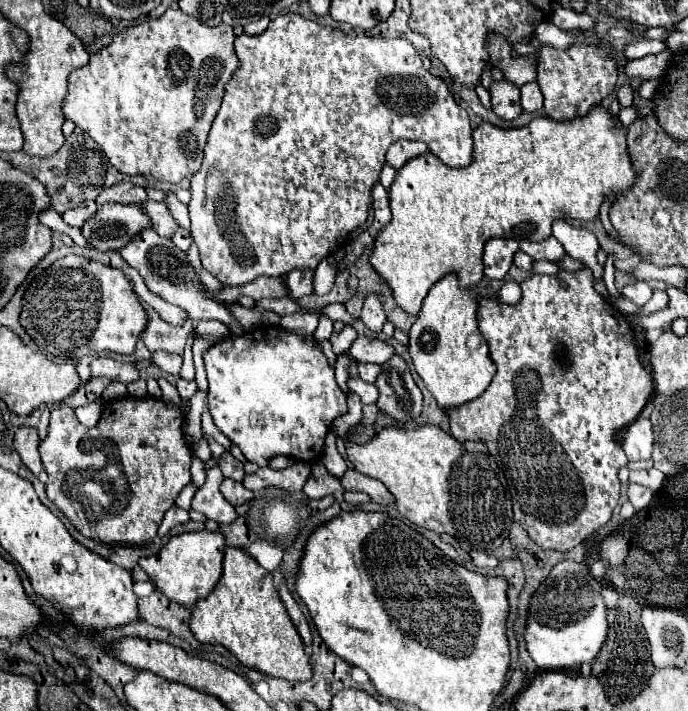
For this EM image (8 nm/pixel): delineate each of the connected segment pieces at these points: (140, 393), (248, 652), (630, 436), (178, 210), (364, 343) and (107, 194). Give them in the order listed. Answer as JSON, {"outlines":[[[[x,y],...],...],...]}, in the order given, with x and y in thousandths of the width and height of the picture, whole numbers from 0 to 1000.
{"outlines":[[[[202,532],[199,537],[190,537],[185,546],[188,546],[190,560],[214,560],[214,543],[208,532]]],[[[327,771],[321,816],[310,833],[281,855],[278,889],[289,903],[321,906],[356,937],[374,940],[397,954],[414,954],[420,959],[455,954],[455,931],[406,841],[397,807],[353,771]]],[[[926,588],[911,610],[908,610],[908,622],[906,622],[906,633],[914,644],[914,650],[926,650],[926,647],[943,647],[946,636],[949,636],[949,605],[946,605],[946,594],[938,588]]],[[[251,270],[243,273],[243,290],[246,290],[246,298],[251,301],[251,307],[257,309],[257,315],[275,323],[275,301],[272,301],[272,290],[263,287]]],[[[522,473],[510,489],[504,492],[507,501],[513,501],[519,509],[539,509],[539,512],[560,512],[563,506],[568,506],[577,495],[574,489],[554,478],[554,475],[533,475],[533,473]]],[[[176,256],[176,259],[167,259],[156,267],[150,267],[144,276],[141,276],[141,290],[150,290],[153,284],[173,284],[173,287],[205,287],[214,281],[214,273],[211,273],[211,264],[193,259],[193,256]]]]}

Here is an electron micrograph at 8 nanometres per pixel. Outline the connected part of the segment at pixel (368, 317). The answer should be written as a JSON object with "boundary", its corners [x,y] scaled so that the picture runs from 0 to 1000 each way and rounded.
{"boundary":[[[539,411],[531,416],[528,425],[528,439],[525,439],[525,450],[531,453],[531,459],[542,467],[554,467],[557,456],[563,453],[563,442],[557,436],[557,425],[554,416],[548,411]]]}

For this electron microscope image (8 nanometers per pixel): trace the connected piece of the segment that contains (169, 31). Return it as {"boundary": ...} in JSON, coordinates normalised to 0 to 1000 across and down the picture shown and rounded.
{"boundary":[[[246,11],[234,25],[225,25],[225,28],[214,28],[214,31],[205,31],[199,37],[188,37],[182,42],[176,42],[156,65],[150,65],[147,70],[135,73],[129,87],[112,98],[106,98],[100,104],[100,115],[97,115],[97,135],[92,138],[92,146],[89,146],[89,158],[97,169],[106,169],[121,186],[126,186],[141,203],[144,208],[156,217],[158,228],[176,239],[179,245],[188,245],[188,248],[217,248],[217,250],[228,250],[228,253],[240,253],[240,256],[263,256],[266,250],[272,248],[281,248],[281,242],[286,242],[292,236],[292,225],[295,225],[295,208],[298,208],[298,200],[301,200],[301,188],[307,183],[307,174],[313,169],[313,160],[321,149],[321,141],[324,141],[324,129],[327,129],[327,118],[339,110],[339,104],[347,98],[347,82],[342,76],[342,68],[339,68],[339,59],[342,59],[342,45],[336,37],[330,34],[318,34],[313,39],[304,39],[298,34],[292,34],[286,25],[263,17],[260,11]]]}

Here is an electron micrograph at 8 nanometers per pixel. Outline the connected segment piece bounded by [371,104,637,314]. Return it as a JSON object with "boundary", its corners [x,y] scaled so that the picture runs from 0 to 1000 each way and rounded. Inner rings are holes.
{"boundary":[[[865,146],[856,160],[830,169],[778,166],[760,180],[722,180],[699,172],[688,183],[688,231],[676,236],[644,233],[626,217],[606,219],[577,242],[565,267],[571,307],[563,321],[548,329],[539,357],[542,377],[571,405],[574,425],[592,442],[609,442],[612,425],[624,405],[653,383],[661,383],[676,405],[693,402],[702,394],[702,343],[714,335],[746,335],[783,340],[801,329],[804,309],[847,309],[859,312],[882,276],[888,284],[923,262],[926,239],[908,208],[911,180],[900,166],[885,163],[885,155]]]}

